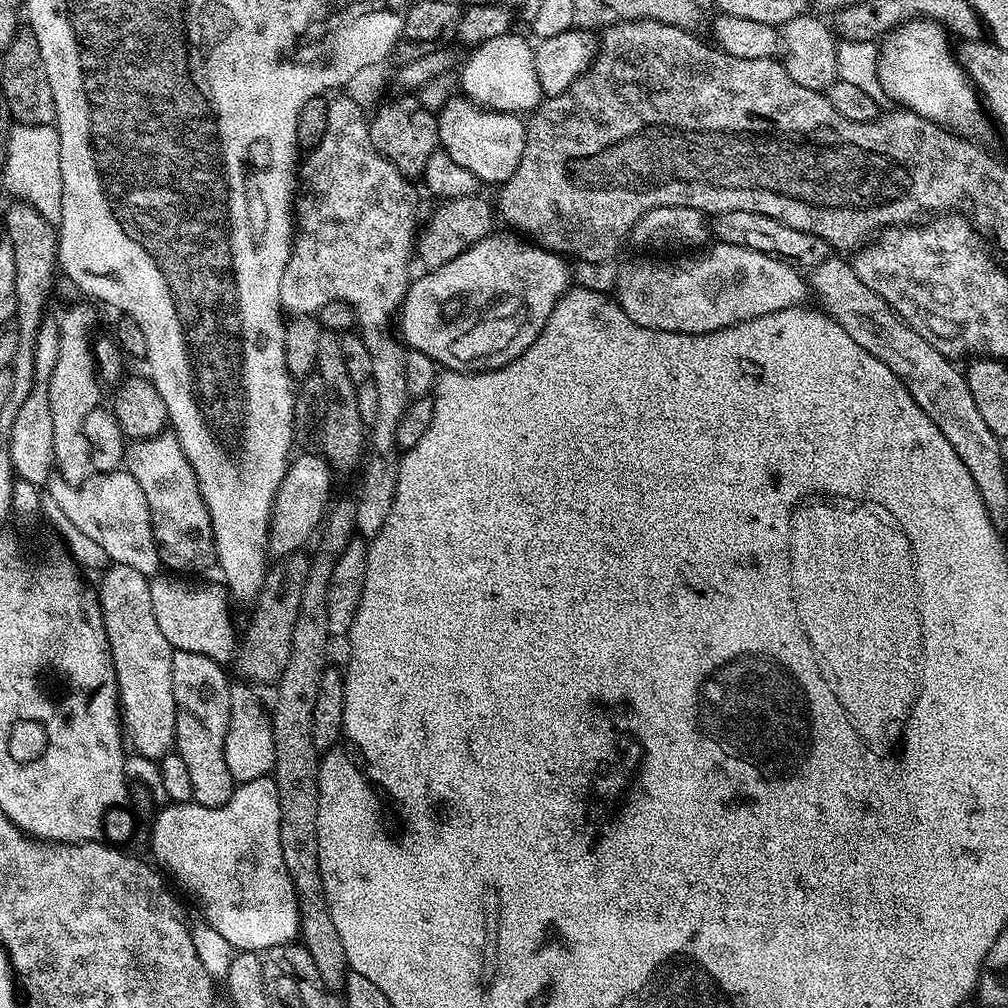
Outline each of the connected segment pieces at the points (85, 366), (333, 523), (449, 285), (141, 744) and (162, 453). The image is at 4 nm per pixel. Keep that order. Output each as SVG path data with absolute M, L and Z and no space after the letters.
M77 302L65 307L63 309L65 312L58 316L61 332L59 355L49 382L51 424L54 426L54 468L67 484L77 486L83 484L94 472L90 458L90 442L86 442L84 427L90 410L94 410L101 403L100 388L102 389L102 381L98 375L98 365L94 355L94 335L92 336L92 331L96 328L96 312L91 308L91 306L93 307L91 303L88 303L89 305L84 303L88 302Z
M351 497L335 499L325 515L314 554L309 559L306 582L303 583L302 599L299 603L298 617L295 618L294 631L291 635L290 655L286 666L277 680L276 700L271 707L274 750L277 751L274 779L276 797L280 807L280 845L282 846L282 862L286 862L286 870L290 874L290 882L296 891L300 903L300 936L305 950L314 958L314 966L318 966L318 974L322 978L325 989L343 989L344 977L350 969L346 950L342 950L342 938L338 938L338 929L334 926L334 918L330 918L328 903L324 897L322 874L318 866L318 774L320 773L321 753L314 746L312 733L315 699L318 698L318 687L321 674L328 666L328 642L332 640L329 630L329 615L326 611L326 594L329 593L331 575L334 574L335 563L341 558L343 550L354 539L356 534L357 506Z
M508 230L503 231L493 231L486 238L474 242L474 246L470 246L462 254L458 254L458 258L450 258L450 262L446 262L446 266L438 266L437 268L425 271L423 273L425 276L420 276L417 280L415 277L409 283L406 298L400 303L398 313L398 328L400 324L400 332L398 331L399 339L411 351L428 355L441 369L449 372L492 372L495 368L501 368L510 362L514 362L534 343L538 338L538 334L542 334L542 330L546 326L546 322L550 318L557 300L570 287L570 268L566 263L565 257L554 252L549 252L547 248L541 248L539 244L525 238L523 235L513 234Z
M112 564L99 577L100 613L108 629L108 646L120 691L122 728L139 755L159 761L176 746L176 703L172 654L174 649L162 634L154 616L149 577L131 566Z
M165 430L154 438L131 441L124 449L123 467L142 486L142 494L146 494L146 506L150 506L152 515L152 537L156 539L161 565L176 574L196 574L192 572L213 567L216 547L210 514L176 433Z

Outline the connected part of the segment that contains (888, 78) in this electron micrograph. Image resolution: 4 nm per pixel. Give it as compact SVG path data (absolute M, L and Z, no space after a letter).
M917 18L899 24L879 45L878 78L889 101L897 100L901 109L950 128L957 136L984 138L980 136L987 134L989 120L985 105L972 79L956 61L953 45L948 45L948 40L949 33L939 20Z

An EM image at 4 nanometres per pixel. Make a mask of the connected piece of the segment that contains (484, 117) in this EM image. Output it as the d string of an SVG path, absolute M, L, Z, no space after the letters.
M463 95L453 96L438 113L438 138L440 148L458 162L465 170L470 170L485 185L499 186L505 184L518 170L518 162L522 162L524 149L525 121L511 112L494 112L481 108Z

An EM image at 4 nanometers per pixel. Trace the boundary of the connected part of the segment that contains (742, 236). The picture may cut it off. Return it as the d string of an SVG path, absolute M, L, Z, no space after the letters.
M750 210L719 213L711 221L710 232L719 243L742 246L746 250L758 250L758 254L766 254L770 258L782 261L783 264L792 265L797 270L811 270L830 258L830 245L822 238L806 234L802 230L794 230L778 222L778 218L754 214Z

